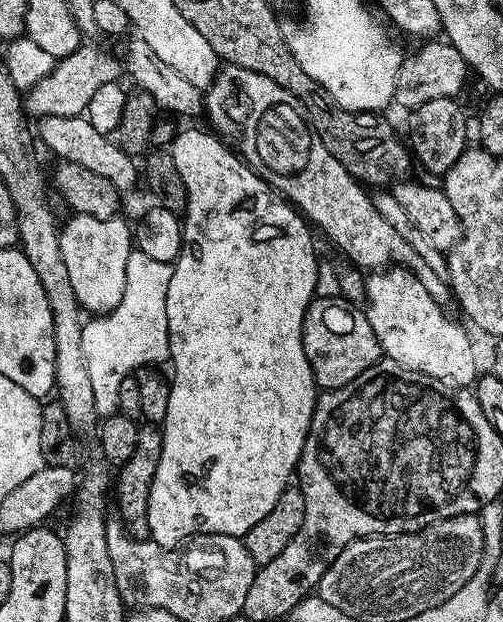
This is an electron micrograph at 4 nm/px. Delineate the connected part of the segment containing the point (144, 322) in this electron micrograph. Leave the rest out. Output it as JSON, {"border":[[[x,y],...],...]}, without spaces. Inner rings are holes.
{"border":[[[132,248],[129,263],[125,263],[125,295],[121,295],[121,303],[117,303],[113,311],[92,316],[84,324],[81,331],[81,347],[85,350],[85,364],[89,367],[93,405],[97,407],[100,418],[116,416],[121,379],[134,374],[137,369],[155,367],[160,364],[158,361],[166,362],[170,358],[171,348],[165,315],[165,295],[169,291],[169,279],[173,279],[172,263],[149,259],[149,255],[145,255],[140,249]]]}

